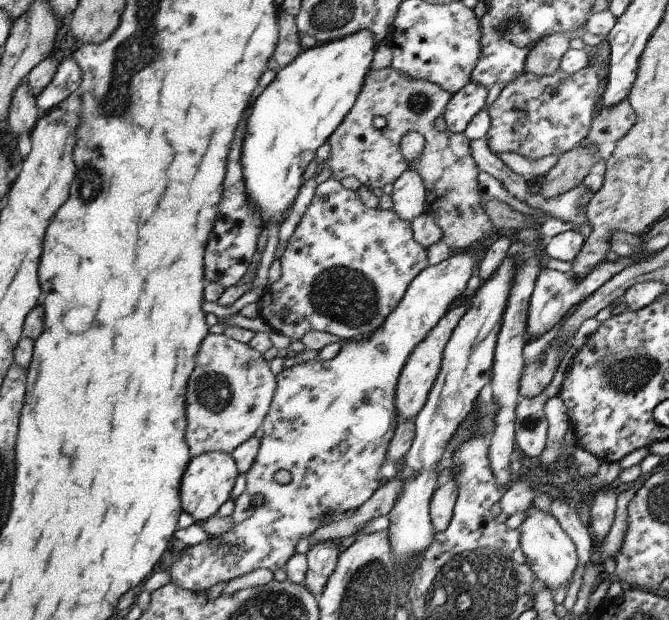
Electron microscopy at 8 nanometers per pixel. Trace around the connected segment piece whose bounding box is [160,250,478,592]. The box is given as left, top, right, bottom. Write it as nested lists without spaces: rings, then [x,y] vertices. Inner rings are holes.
[[[472,250],[452,254],[440,264],[428,265],[408,285],[400,304],[388,314],[378,330],[365,338],[347,341],[330,360],[309,360],[286,367],[275,376],[276,390],[262,423],[264,435],[258,454],[246,473],[245,490],[235,499],[231,516],[234,527],[226,534],[210,536],[200,544],[187,546],[180,556],[168,554],[161,558],[160,566],[170,572],[171,582],[184,590],[206,592],[220,582],[231,581],[258,568],[272,572],[284,569],[286,562],[294,556],[298,541],[302,538],[309,540],[324,518],[340,518],[347,511],[356,510],[378,490],[380,467],[386,463],[388,445],[400,422],[395,404],[400,373],[412,351],[466,290],[466,284],[477,267],[477,254]],[[278,470],[290,472],[288,484],[278,484],[274,480]],[[256,496],[262,496],[262,504],[254,504]]]

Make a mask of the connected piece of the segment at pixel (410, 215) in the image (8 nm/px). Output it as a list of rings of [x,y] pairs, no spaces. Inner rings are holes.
[[[408,168],[396,182],[393,182],[391,198],[392,210],[400,220],[412,222],[414,218],[424,213],[426,188],[416,169]]]

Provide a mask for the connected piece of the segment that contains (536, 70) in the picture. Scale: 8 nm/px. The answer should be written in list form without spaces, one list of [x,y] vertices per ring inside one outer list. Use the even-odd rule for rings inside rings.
[[[558,32],[540,38],[526,56],[525,72],[540,76],[554,74],[559,70],[560,60],[570,48],[570,41],[574,35],[574,32],[564,34]]]

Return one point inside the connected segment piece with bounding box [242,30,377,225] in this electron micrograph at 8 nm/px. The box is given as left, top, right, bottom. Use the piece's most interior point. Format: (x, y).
(297, 112)

